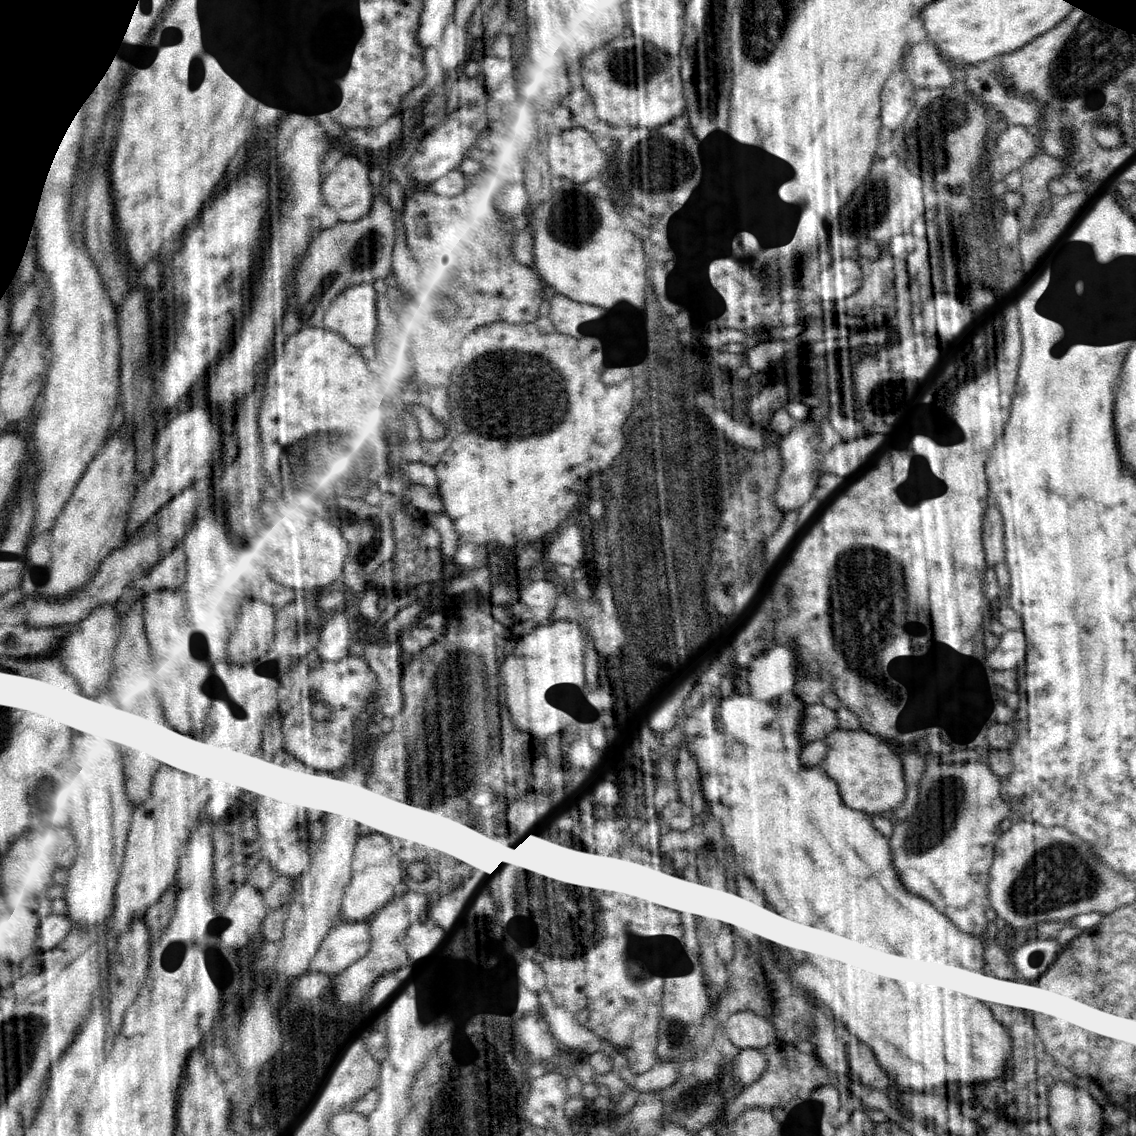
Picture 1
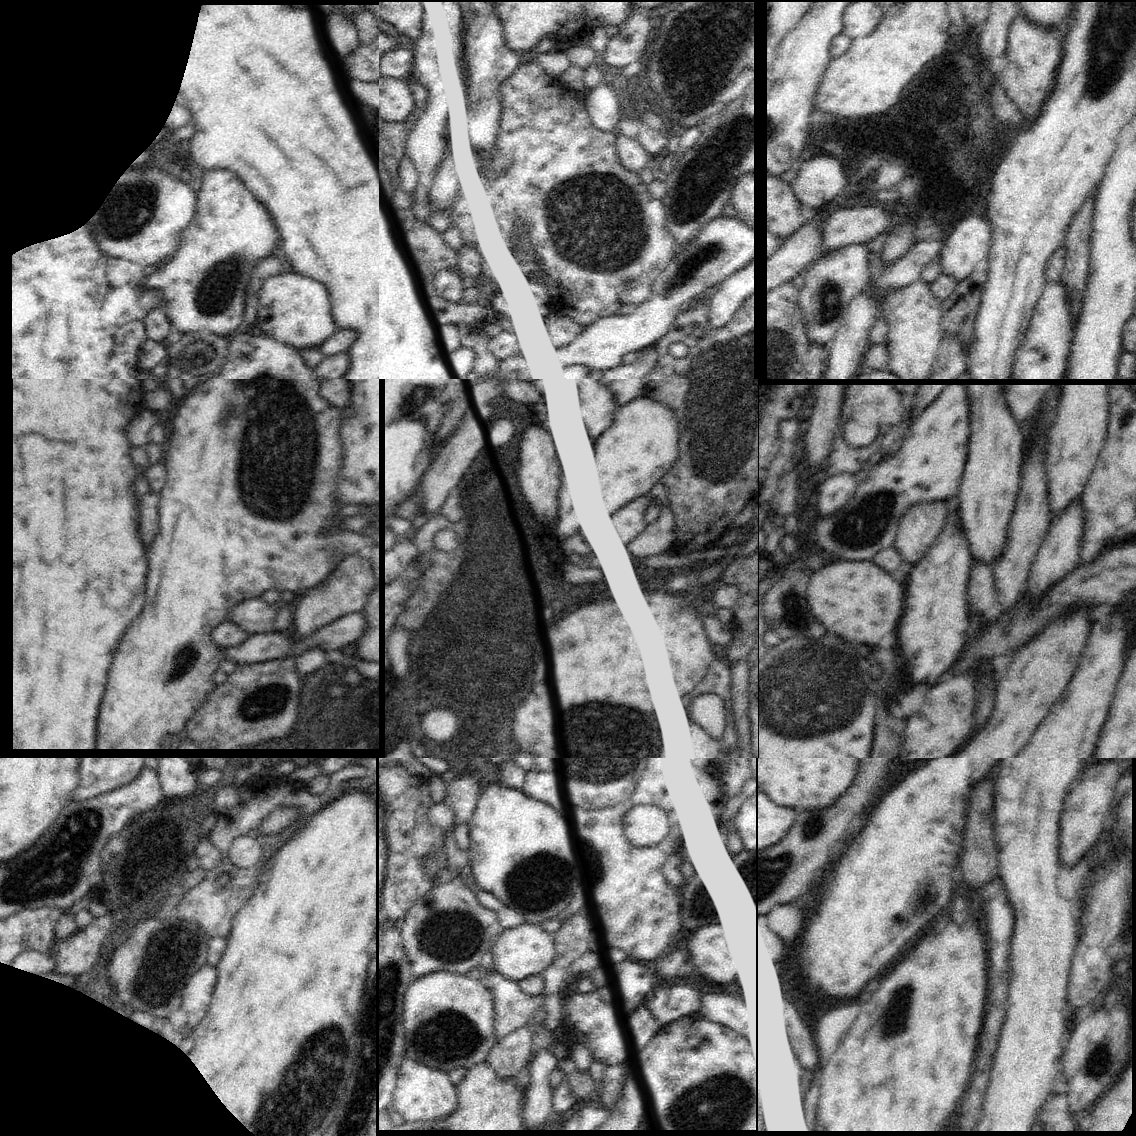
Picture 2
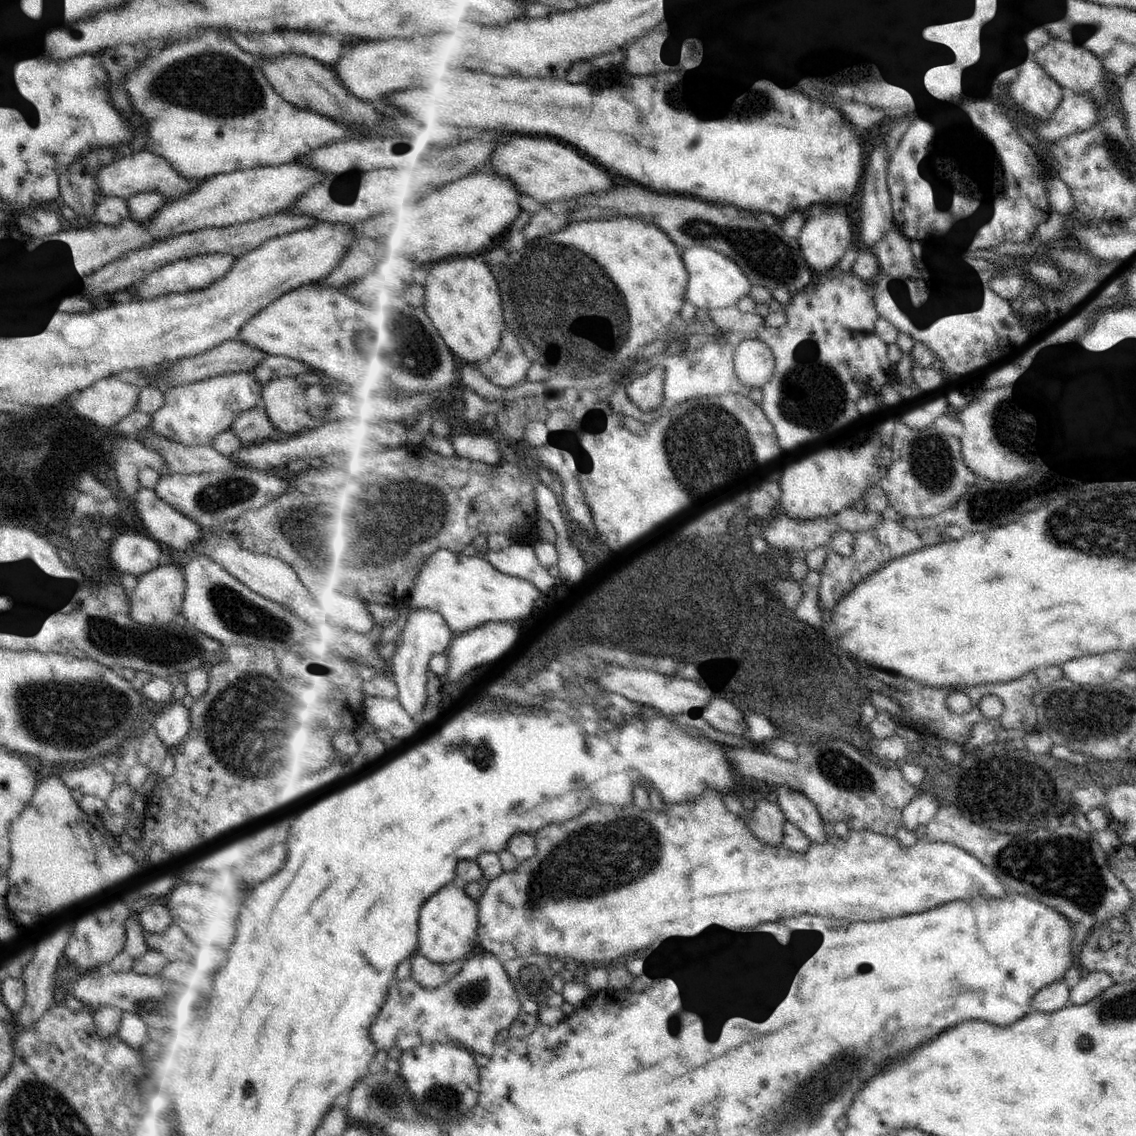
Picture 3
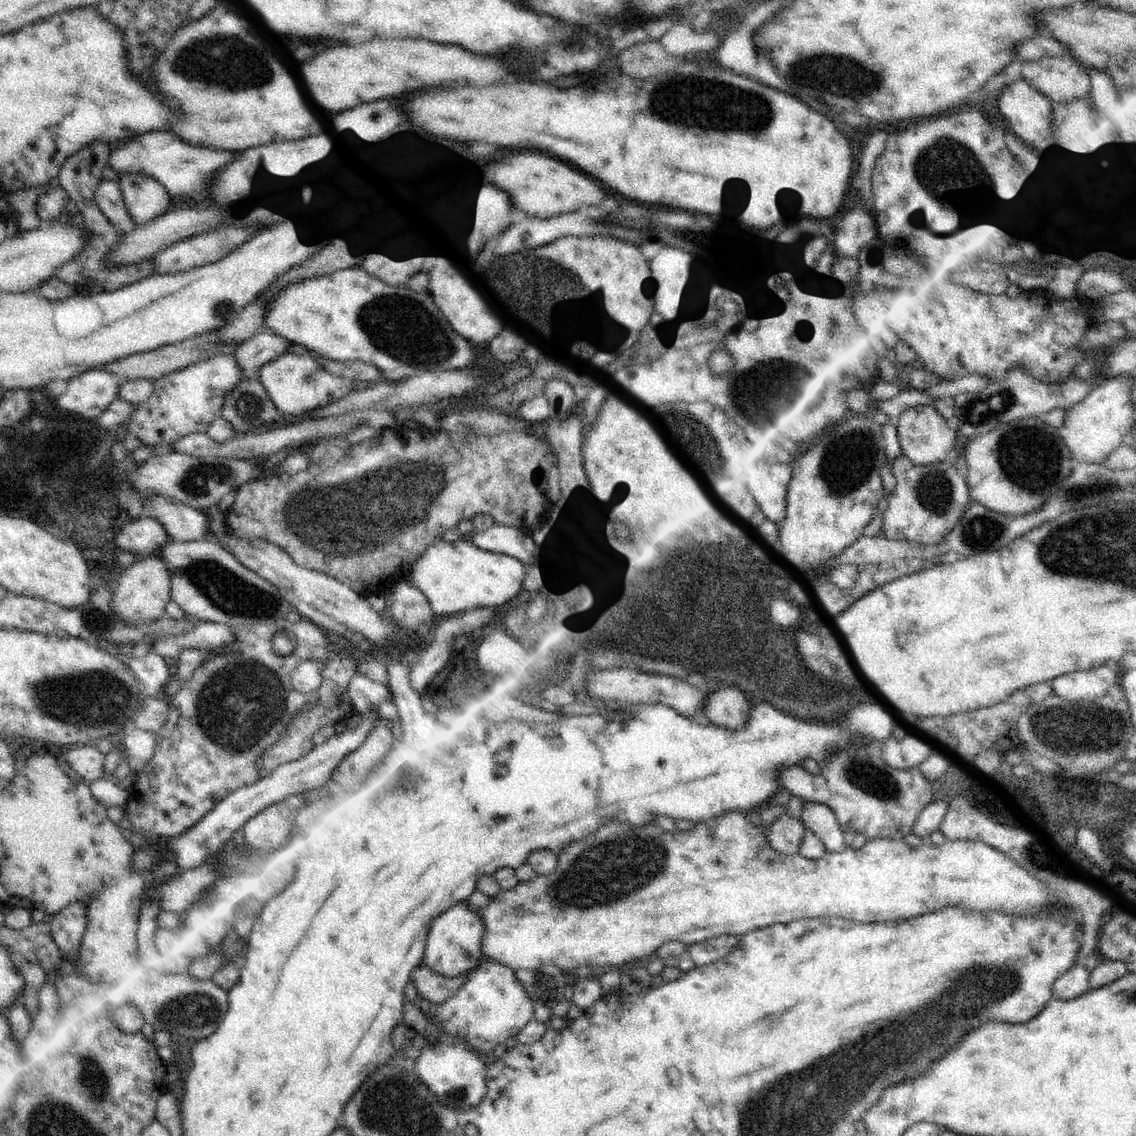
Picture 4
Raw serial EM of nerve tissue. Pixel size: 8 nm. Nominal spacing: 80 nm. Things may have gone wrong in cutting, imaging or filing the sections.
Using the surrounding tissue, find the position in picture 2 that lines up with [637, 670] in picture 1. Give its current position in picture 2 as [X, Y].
[520, 464]

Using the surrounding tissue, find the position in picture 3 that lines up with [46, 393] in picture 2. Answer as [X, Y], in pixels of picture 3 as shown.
[646, 1087]

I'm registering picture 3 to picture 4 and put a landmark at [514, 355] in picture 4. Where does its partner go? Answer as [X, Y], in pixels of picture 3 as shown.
[510, 376]

